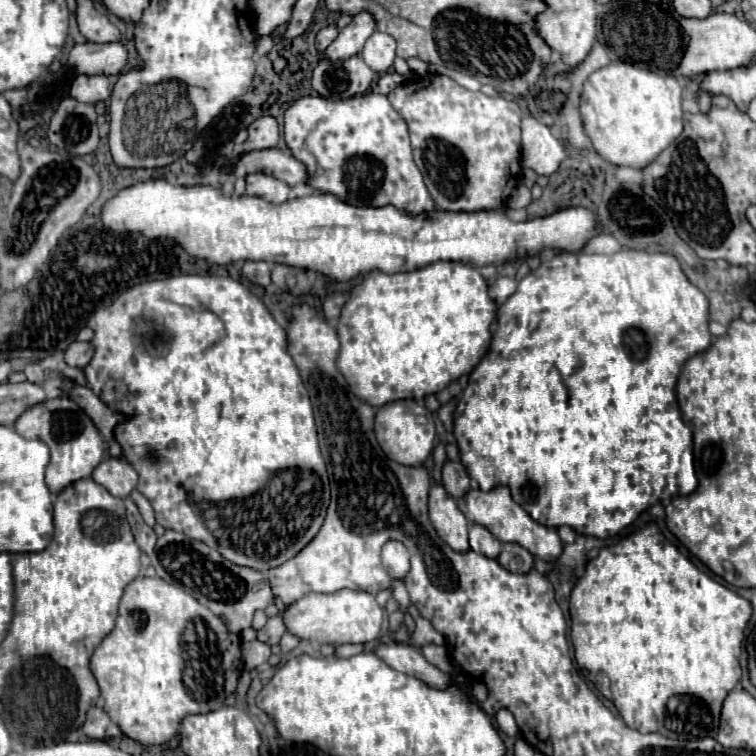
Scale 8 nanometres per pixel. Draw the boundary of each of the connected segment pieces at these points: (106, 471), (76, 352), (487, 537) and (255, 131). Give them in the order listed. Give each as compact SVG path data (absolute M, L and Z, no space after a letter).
M108 457L102 461L102 465L98 465L98 469L94 469L92 479L102 487L106 487L114 497L124 499L136 487L138 473L128 461Z
M74 341L74 345L70 345L66 349L64 357L70 367L86 367L90 363L92 355L94 355L94 345L90 341L86 341L86 343Z
M482 525L470 527L470 549L476 553L482 553L490 559L496 559L502 551L502 543L490 535L490 531Z
M260 117L248 127L248 139L244 141L244 153L276 147L278 143L278 123L274 117Z

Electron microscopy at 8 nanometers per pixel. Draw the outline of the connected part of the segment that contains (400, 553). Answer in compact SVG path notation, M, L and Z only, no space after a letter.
M388 541L382 547L382 565L392 575L392 579L402 579L410 569L410 553L400 541Z

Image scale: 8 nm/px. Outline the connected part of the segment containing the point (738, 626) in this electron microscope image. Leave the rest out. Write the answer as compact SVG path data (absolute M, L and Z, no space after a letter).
M650 524L648 527L643 528L642 531L634 533L622 545L620 553L616 553L616 547L614 549L604 547L598 553L598 557L588 563L586 575L572 589L570 605L572 605L572 617L574 617L570 637L572 637L572 643L574 643L576 664L580 669L588 671L588 679L596 685L596 689L616 705L616 709L622 715L626 725L630 725L632 729L638 729L640 733L662 733L664 737L680 739L680 741L682 739L694 741L694 739L702 739L702 737L716 737L722 701L726 699L726 695L734 689L734 685L742 677L740 653L742 653L744 629L746 629L746 625L748 625L748 621L752 617L752 605L750 605L748 599L740 597L738 593L730 591L722 583L714 581L712 577L708 577L706 573L696 569L696 565L690 559L686 559L670 541L666 541L666 537L660 533L660 529L655 524Z

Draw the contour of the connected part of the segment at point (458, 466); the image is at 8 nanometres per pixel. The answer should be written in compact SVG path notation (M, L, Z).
M446 461L442 469L442 485L454 497L462 497L470 489L470 477L460 461Z

